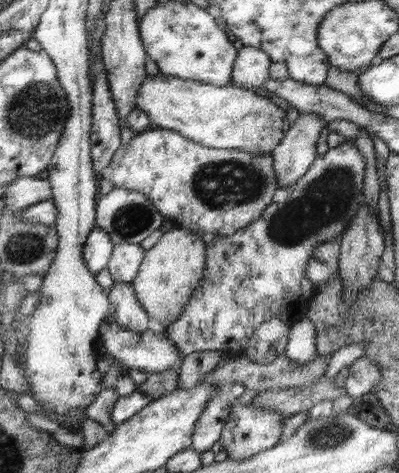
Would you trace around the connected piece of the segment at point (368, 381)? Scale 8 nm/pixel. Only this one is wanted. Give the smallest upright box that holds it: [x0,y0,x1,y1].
[344,356,382,399]

